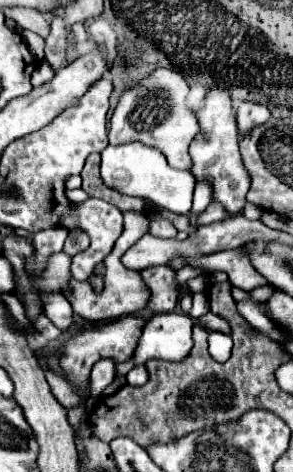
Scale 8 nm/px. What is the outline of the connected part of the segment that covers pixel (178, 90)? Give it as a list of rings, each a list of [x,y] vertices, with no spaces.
[[[158,67],[148,77],[130,83],[110,119],[110,143],[130,143],[140,141],[146,145],[154,145],[164,151],[168,163],[176,169],[190,169],[192,159],[188,153],[190,143],[202,133],[198,117],[186,105],[188,83],[176,67]]]

